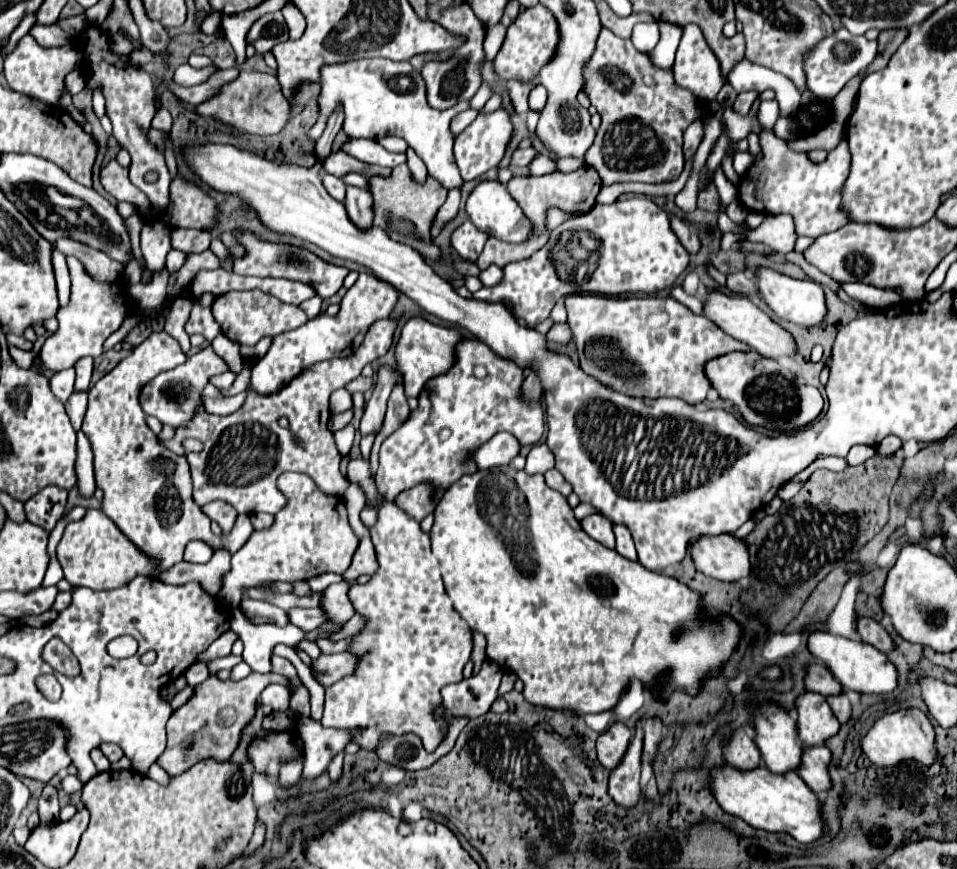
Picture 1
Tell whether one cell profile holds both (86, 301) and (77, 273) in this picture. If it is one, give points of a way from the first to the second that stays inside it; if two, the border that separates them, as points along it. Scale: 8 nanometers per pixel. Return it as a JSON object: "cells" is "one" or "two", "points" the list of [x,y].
{"cells":"one","points":[[82,302]]}

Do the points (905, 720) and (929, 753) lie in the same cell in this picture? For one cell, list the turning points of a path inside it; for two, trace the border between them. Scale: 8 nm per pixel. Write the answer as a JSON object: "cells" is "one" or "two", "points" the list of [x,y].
{"cells":"one","points":[[919,736]]}

